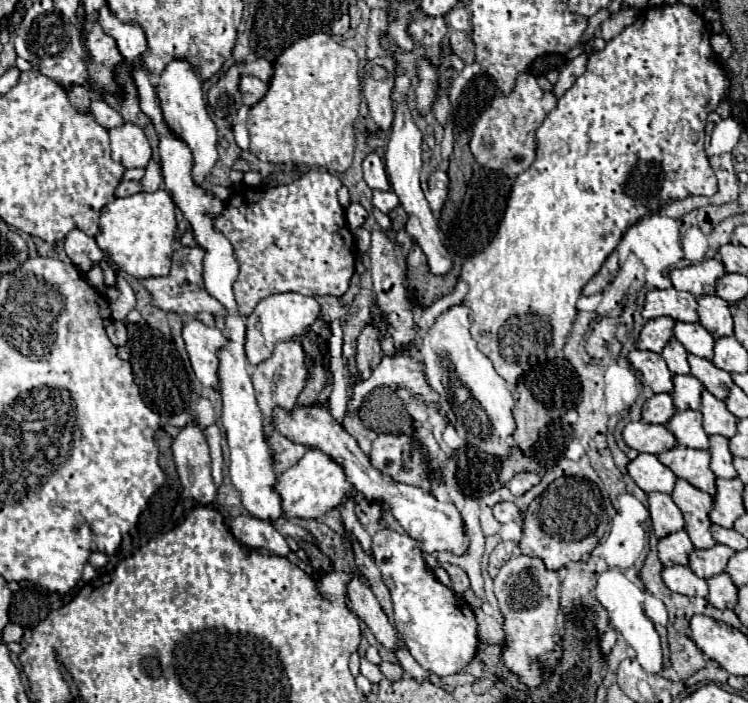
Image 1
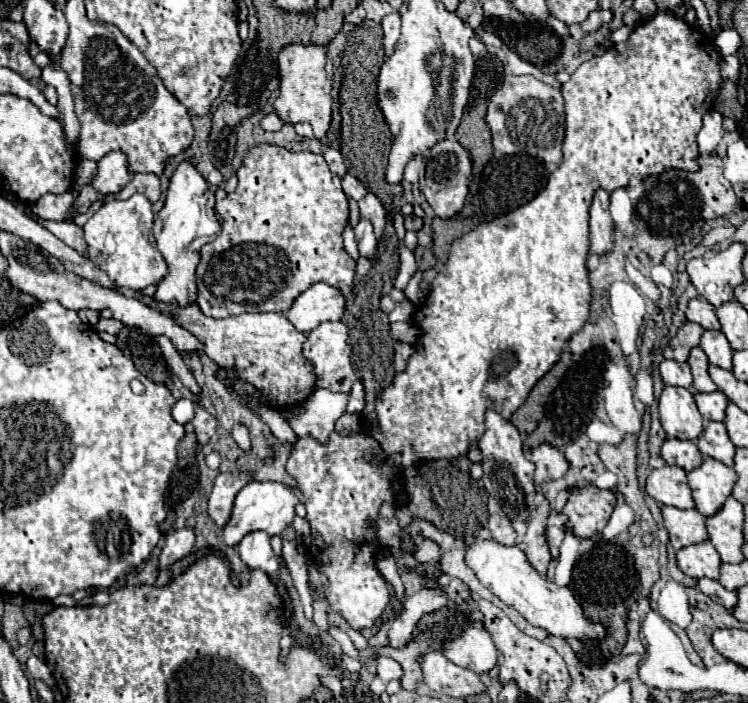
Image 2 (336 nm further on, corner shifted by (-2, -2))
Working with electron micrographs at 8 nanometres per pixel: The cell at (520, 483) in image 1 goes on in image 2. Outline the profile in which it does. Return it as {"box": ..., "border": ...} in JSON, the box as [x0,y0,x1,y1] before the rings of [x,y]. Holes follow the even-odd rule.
{"box":[527,444,569,484],"border":[[[539,444],[537,448],[531,448],[527,452],[527,458],[535,464],[535,484],[541,484],[547,478],[561,478],[569,470],[569,462],[563,454],[563,450],[551,446],[551,444]]]}

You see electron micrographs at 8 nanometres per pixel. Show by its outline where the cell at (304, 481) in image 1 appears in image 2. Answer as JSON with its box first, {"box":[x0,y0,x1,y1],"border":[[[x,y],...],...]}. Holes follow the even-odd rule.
{"box":[219,482,297,546],"border":[[[251,482],[247,486],[243,486],[239,490],[239,494],[235,496],[233,508],[231,508],[231,516],[227,520],[227,524],[219,530],[219,540],[225,546],[237,546],[241,542],[243,536],[247,536],[249,532],[255,530],[263,530],[269,536],[281,534],[283,528],[291,526],[291,518],[295,516],[295,504],[297,504],[297,496],[289,490],[289,486],[281,484],[281,482]]]}

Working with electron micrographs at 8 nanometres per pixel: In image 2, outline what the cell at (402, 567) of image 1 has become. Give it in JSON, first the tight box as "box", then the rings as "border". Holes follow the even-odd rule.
{"box":[443,624,497,674],"border":[[[467,624],[457,640],[443,646],[443,654],[457,666],[477,674],[489,672],[497,664],[497,648],[491,634],[481,624]]]}

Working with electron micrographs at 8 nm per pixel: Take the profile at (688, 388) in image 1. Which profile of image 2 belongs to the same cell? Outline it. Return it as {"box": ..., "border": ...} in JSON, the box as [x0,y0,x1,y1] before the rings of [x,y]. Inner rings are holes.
{"box":[695,392,729,420],"border":[[[711,392],[711,394],[695,394],[697,408],[705,420],[725,420],[725,408],[729,404],[729,398],[723,392]]]}

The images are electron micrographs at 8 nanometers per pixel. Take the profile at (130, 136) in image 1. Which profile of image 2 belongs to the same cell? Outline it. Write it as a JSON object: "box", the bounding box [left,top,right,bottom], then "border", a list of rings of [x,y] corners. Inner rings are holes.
{"box":[91,152,131,194],"border":[[[109,152],[97,162],[97,174],[91,180],[91,186],[99,194],[115,194],[129,180],[131,174],[127,170],[127,156],[123,152]]]}

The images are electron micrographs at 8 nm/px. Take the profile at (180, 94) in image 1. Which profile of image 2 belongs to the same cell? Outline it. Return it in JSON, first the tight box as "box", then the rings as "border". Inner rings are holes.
{"box":[153,162,221,308],"border":[[[183,162],[177,166],[171,186],[167,190],[167,198],[163,208],[159,210],[153,222],[153,234],[157,240],[157,248],[167,262],[169,274],[159,282],[153,300],[175,304],[185,308],[197,300],[197,286],[195,286],[195,268],[200,262],[201,248],[211,242],[221,232],[219,218],[215,211],[215,196],[205,178],[197,172],[193,162]]]}

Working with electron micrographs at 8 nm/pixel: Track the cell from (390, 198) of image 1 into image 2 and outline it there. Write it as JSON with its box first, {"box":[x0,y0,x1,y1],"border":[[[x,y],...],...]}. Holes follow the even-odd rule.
{"box":[355,218,377,258],"border":[[[361,218],[361,222],[355,226],[355,240],[357,240],[357,248],[359,254],[365,258],[373,258],[375,250],[377,250],[377,238],[373,234],[373,226],[369,220]]]}

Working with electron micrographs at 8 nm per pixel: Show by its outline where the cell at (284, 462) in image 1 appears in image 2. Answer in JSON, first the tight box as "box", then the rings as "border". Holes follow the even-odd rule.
{"box":[209,472,249,526],"border":[[[231,472],[231,474],[219,474],[213,486],[213,492],[209,496],[209,518],[217,524],[223,526],[229,520],[231,508],[233,508],[233,500],[237,496],[237,492],[249,482],[249,474],[243,472]]]}

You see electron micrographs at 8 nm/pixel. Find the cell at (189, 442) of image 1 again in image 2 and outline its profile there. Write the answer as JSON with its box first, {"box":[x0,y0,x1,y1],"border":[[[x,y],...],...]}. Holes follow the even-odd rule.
{"box":[157,528,195,568],"border":[[[189,528],[169,534],[165,540],[165,546],[157,558],[157,568],[173,566],[177,560],[181,560],[185,554],[189,554],[193,542],[195,542],[195,534]]]}

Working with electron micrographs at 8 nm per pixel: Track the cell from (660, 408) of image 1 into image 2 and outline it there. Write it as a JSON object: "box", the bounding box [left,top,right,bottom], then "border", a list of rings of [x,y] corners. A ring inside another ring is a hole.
{"box":[659,386,705,442],"border":[[[665,386],[659,398],[659,416],[669,438],[697,442],[703,434],[705,420],[697,410],[695,392],[689,388]]]}

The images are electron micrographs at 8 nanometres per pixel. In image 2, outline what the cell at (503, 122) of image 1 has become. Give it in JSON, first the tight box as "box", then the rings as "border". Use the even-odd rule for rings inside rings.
{"box":[487,76,565,170],"border":[[[505,76],[503,86],[491,96],[487,124],[493,132],[493,148],[503,154],[527,152],[545,162],[547,170],[559,168],[565,136],[565,112],[561,90],[533,76]]]}

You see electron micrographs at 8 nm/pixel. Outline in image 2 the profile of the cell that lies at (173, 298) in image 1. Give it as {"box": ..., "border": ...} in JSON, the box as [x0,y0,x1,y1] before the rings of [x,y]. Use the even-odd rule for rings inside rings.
{"box":[195,144,355,318],"border":[[[255,144],[253,148],[247,150],[247,154],[245,154],[245,158],[243,158],[243,162],[237,170],[237,178],[239,178],[239,184],[237,184],[235,192],[227,194],[221,202],[215,204],[215,210],[223,218],[223,230],[221,230],[219,236],[215,236],[209,244],[205,244],[201,248],[201,264],[197,266],[197,272],[195,272],[195,282],[197,282],[197,290],[199,290],[197,304],[199,304],[199,308],[205,316],[227,318],[227,316],[237,316],[237,314],[243,314],[243,312],[287,312],[287,308],[291,308],[295,298],[315,282],[325,282],[325,284],[331,284],[339,290],[353,284],[355,260],[351,260],[349,254],[343,248],[343,230],[345,230],[347,220],[349,220],[349,206],[347,206],[345,192],[341,188],[339,176],[329,170],[329,166],[327,166],[327,162],[323,160],[321,154],[289,152],[287,148],[281,148],[281,146],[275,146],[275,144]]]}

